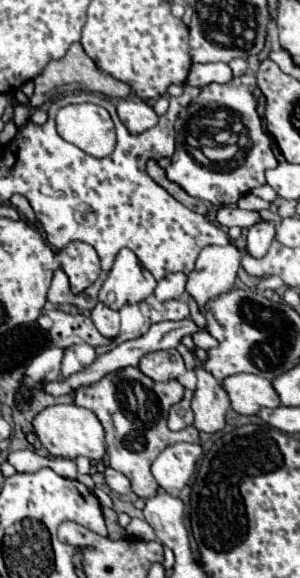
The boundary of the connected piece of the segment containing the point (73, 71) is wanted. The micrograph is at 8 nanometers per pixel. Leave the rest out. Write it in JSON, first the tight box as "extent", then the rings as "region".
{"extent":[29,43,131,109],"region":[[[73,43],[63,59],[51,61],[51,63],[43,69],[43,73],[41,73],[33,83],[35,83],[35,93],[33,93],[33,97],[29,99],[29,105],[35,107],[35,109],[41,107],[41,105],[47,103],[47,101],[51,101],[51,99],[57,97],[57,95],[67,95],[67,93],[79,91],[79,83],[81,83],[81,87],[87,89],[87,91],[103,93],[103,95],[113,97],[113,99],[123,99],[123,97],[127,97],[127,95],[131,93],[131,87],[129,87],[129,85],[119,83],[119,81],[115,81],[111,75],[107,75],[107,73],[103,73],[101,69],[97,69],[95,61],[85,55],[85,51],[83,51],[83,47],[81,47],[79,43]]]}

